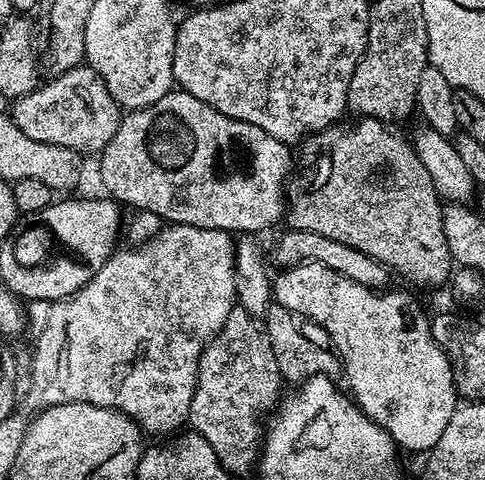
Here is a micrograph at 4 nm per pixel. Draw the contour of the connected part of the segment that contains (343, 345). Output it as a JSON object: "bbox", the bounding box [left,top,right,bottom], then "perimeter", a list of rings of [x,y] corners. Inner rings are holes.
{"bbox":[272,262,458,454],"perimeter":[[[306,262],[277,273],[272,281],[275,304],[286,307],[297,318],[309,317],[328,332],[333,347],[344,360],[344,377],[348,380],[346,389],[358,408],[371,421],[382,426],[401,450],[413,449],[423,454],[433,449],[438,439],[442,439],[442,431],[446,431],[450,415],[454,415],[458,408],[458,394],[451,364],[431,334],[431,320],[429,314],[424,314],[423,307],[408,293],[374,290],[321,262]]]}

